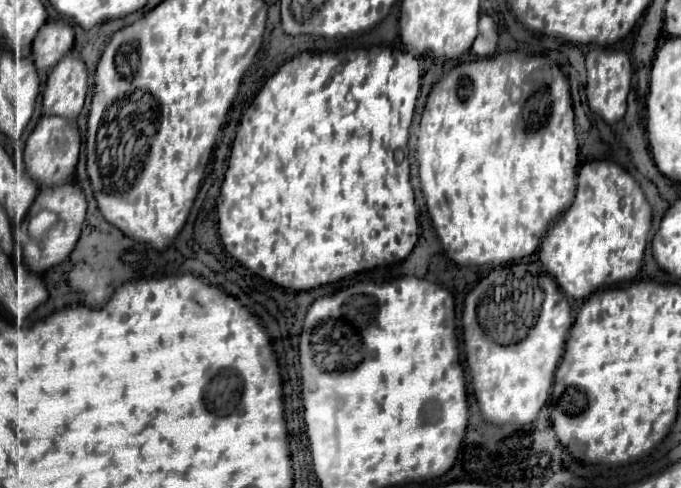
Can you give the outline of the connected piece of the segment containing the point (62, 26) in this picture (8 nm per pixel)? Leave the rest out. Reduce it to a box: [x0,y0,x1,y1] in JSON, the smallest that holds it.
[33,21,73,71]

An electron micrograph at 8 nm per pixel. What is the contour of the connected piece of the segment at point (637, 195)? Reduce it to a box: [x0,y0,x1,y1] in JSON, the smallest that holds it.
[539,161,653,299]

